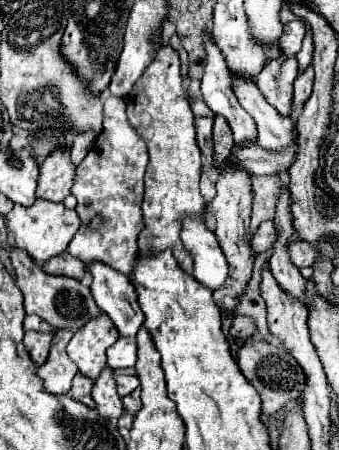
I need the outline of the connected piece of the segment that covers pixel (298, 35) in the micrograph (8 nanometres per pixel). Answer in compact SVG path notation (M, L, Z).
M293 20L289 24L285 24L283 28L283 36L281 36L281 48L285 56L295 56L301 48L305 36L305 24L301 20Z

